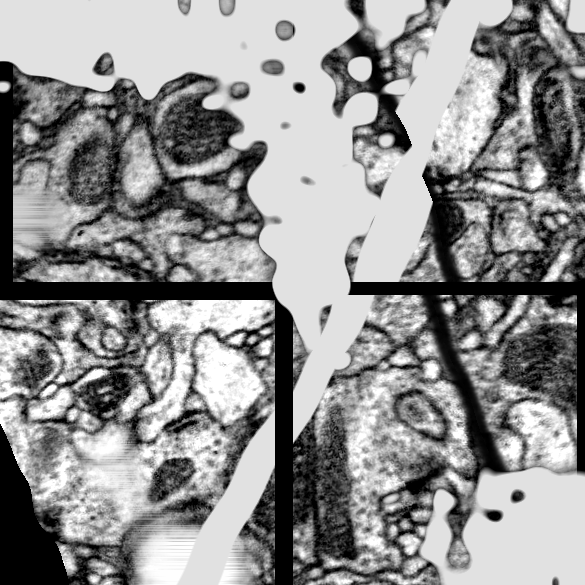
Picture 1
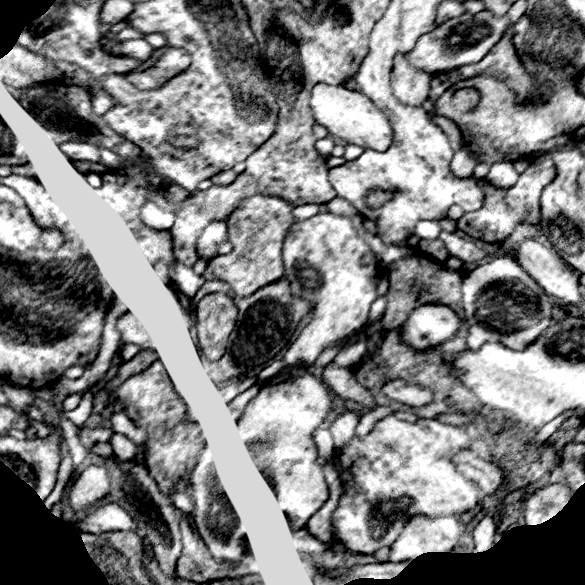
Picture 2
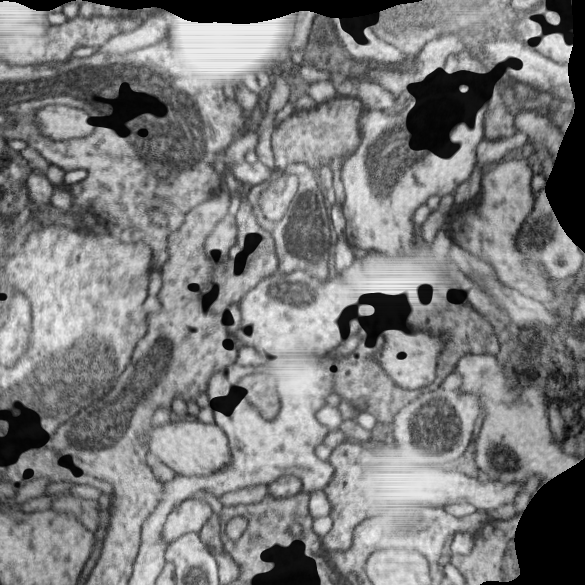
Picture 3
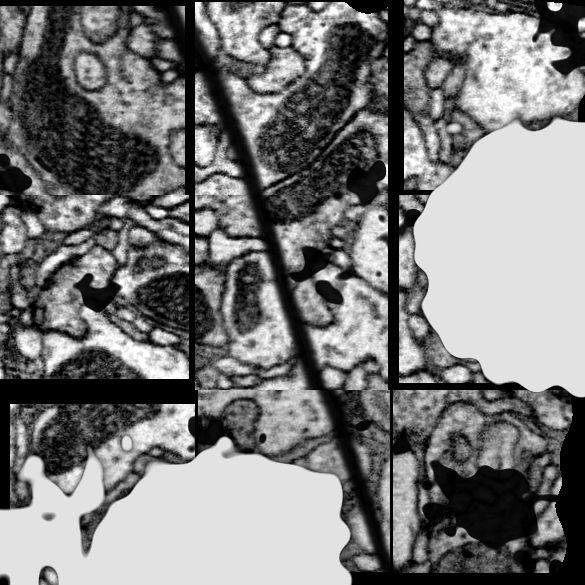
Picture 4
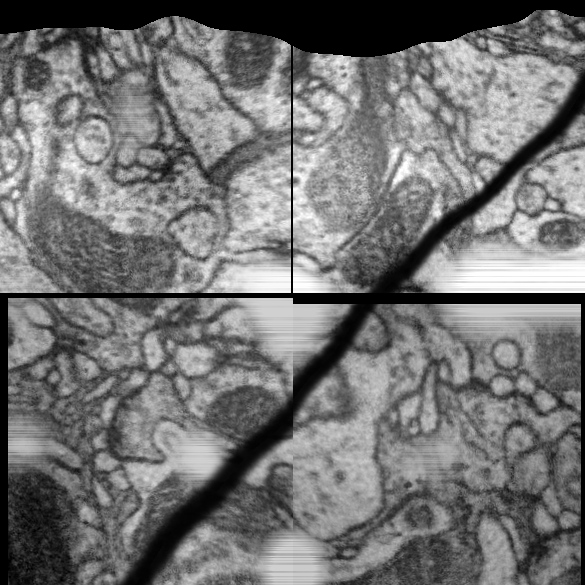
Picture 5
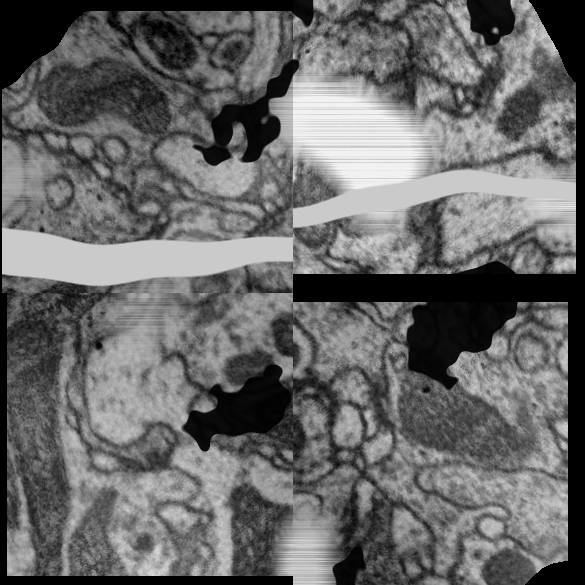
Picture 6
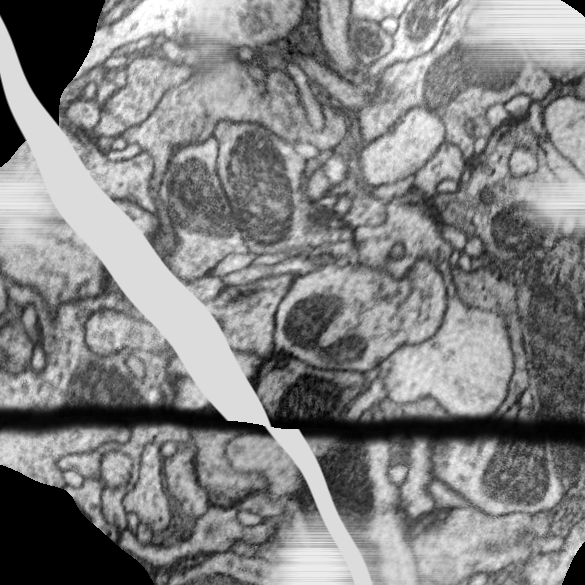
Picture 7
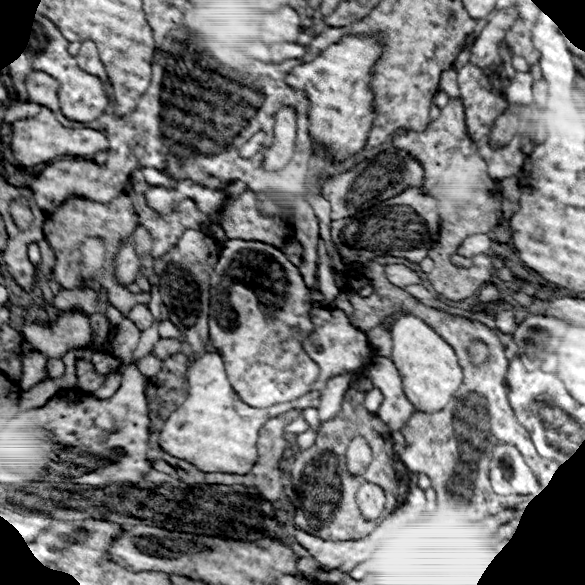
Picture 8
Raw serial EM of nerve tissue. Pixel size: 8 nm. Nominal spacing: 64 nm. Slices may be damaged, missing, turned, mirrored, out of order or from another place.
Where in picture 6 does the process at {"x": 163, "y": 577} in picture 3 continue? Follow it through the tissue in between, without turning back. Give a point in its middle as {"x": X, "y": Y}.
{"x": 233, "y": 48}

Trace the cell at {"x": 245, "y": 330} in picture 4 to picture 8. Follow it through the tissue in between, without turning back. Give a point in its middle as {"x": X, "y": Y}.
{"x": 260, "y": 343}

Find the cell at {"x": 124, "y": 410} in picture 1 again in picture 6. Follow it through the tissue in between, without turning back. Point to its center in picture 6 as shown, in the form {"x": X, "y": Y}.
{"x": 176, "y": 53}

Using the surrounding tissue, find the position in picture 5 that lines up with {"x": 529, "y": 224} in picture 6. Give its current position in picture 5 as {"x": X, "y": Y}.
{"x": 173, "y": 112}

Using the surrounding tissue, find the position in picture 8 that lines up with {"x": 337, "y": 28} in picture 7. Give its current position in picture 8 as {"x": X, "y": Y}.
{"x": 552, "y": 311}

